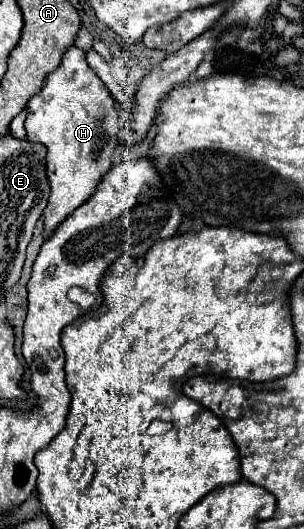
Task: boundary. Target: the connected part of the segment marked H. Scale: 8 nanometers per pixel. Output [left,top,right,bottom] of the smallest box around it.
[27,46,119,240]

